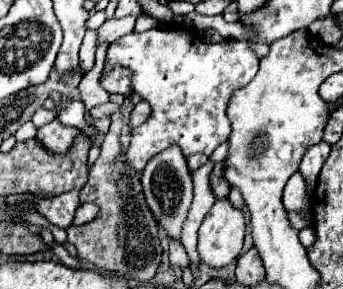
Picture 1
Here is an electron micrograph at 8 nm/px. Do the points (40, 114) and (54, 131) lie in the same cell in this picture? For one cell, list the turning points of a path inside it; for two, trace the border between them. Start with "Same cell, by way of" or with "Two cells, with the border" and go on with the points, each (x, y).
Two cells, with the border (37, 129), (38, 127), (42, 127), (42, 125), (46, 125), (46, 123), (50, 123), (50, 121), (54, 121), (54, 119), (57, 118)

